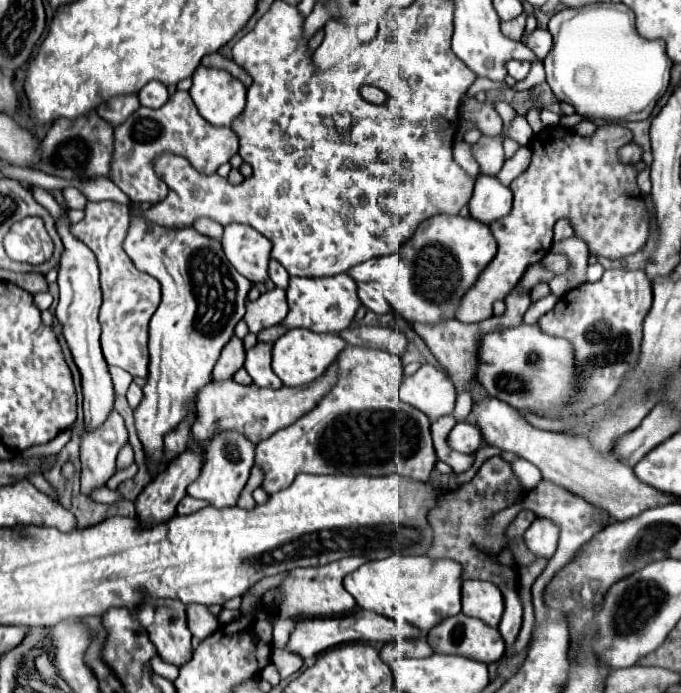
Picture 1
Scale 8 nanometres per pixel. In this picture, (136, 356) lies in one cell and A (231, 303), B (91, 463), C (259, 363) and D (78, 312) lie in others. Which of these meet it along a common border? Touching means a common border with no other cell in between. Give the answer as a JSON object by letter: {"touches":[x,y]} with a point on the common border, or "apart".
{"A":{"touches":[152,277]},"B":"apart","C":"apart","D":{"touches":[100,289]}}

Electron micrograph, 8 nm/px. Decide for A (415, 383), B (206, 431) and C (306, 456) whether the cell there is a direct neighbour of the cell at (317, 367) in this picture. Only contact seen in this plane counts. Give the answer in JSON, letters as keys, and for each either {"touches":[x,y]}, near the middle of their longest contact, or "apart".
{"A":"apart","B":{"touches":[311,381]},"C":{"touches":[341,351]}}

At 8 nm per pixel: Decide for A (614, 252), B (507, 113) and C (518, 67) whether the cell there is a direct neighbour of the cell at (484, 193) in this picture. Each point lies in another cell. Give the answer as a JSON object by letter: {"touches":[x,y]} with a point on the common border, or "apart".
{"A":{"touches":[511,207]},"B":"apart","C":"apart"}

